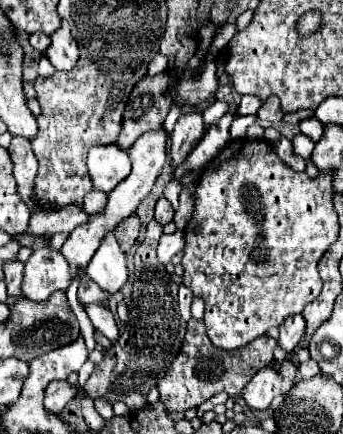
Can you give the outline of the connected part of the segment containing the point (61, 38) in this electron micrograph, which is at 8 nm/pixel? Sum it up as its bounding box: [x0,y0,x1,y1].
[45,21,79,71]

